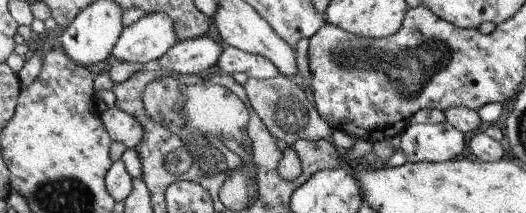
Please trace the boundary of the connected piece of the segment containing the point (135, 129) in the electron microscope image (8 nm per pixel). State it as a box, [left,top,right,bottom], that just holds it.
[100,107,143,149]

